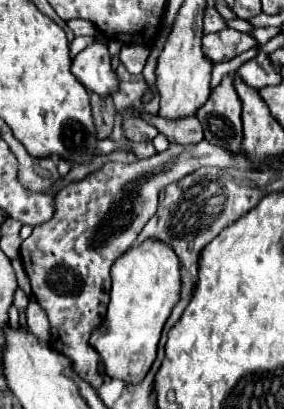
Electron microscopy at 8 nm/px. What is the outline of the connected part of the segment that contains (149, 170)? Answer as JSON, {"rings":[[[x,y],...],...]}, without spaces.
{"rings":[[[205,139],[197,145],[171,143],[167,151],[129,165],[107,163],[83,181],[65,185],[55,195],[55,215],[37,225],[21,245],[21,259],[31,279],[33,295],[47,311],[51,323],[51,345],[69,357],[79,377],[95,389],[101,387],[103,379],[99,375],[99,355],[89,345],[89,335],[101,325],[107,311],[111,265],[133,247],[145,223],[155,215],[161,187],[199,167],[251,169],[253,165],[245,153],[233,157]]]}

